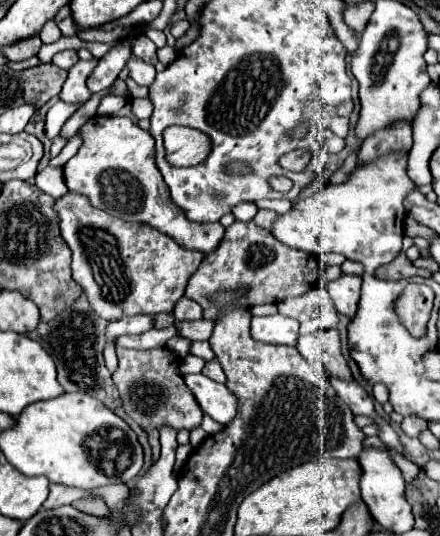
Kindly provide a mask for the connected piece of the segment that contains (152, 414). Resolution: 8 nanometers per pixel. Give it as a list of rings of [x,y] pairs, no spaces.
[[[116,348],[118,354],[118,370],[112,374],[112,380],[120,392],[124,412],[140,424],[140,428],[158,430],[160,426],[172,426],[174,430],[194,430],[202,422],[202,410],[192,398],[188,386],[184,386],[184,378],[178,374],[178,364],[182,362],[168,348],[154,350],[128,350]]]

